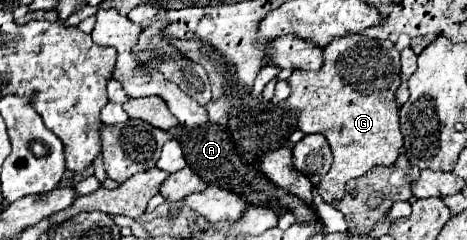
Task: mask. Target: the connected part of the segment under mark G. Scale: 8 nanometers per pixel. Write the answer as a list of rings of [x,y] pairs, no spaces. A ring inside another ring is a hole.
[[[358,34],[348,38],[334,38],[334,42],[322,48],[322,58],[324,64],[316,72],[292,72],[292,76],[286,80],[292,92],[284,100],[284,106],[298,114],[298,130],[304,134],[322,134],[330,144],[334,162],[316,190],[326,202],[332,204],[336,198],[342,198],[344,182],[362,176],[372,166],[390,166],[400,154],[402,132],[398,124],[398,108],[394,102],[396,88],[400,86],[400,54],[390,40],[372,40]]]

